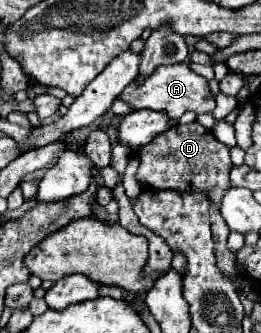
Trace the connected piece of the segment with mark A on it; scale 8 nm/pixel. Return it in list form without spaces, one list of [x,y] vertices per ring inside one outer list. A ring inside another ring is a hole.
[[[187,63],[175,65],[175,67],[159,67],[151,79],[147,79],[143,85],[127,85],[125,91],[119,95],[125,103],[133,105],[135,109],[153,109],[153,111],[165,111],[169,119],[177,121],[183,113],[211,113],[215,109],[215,99],[211,95],[209,83],[205,77],[197,75]]]

